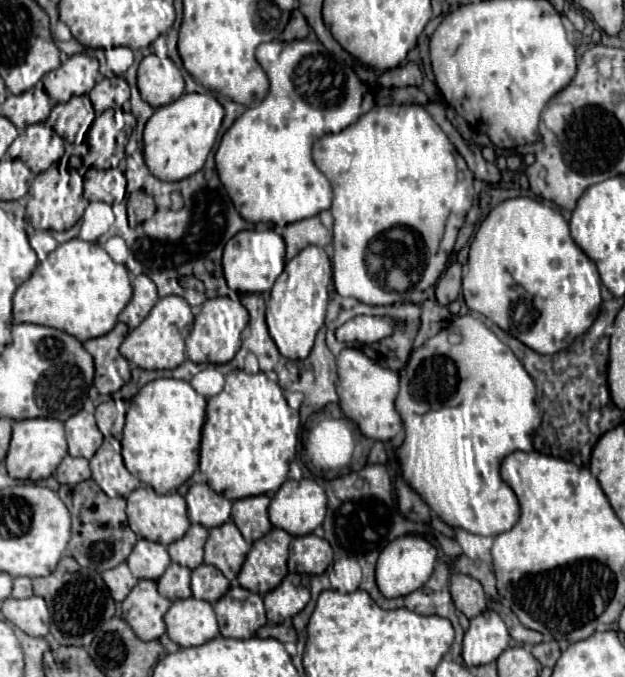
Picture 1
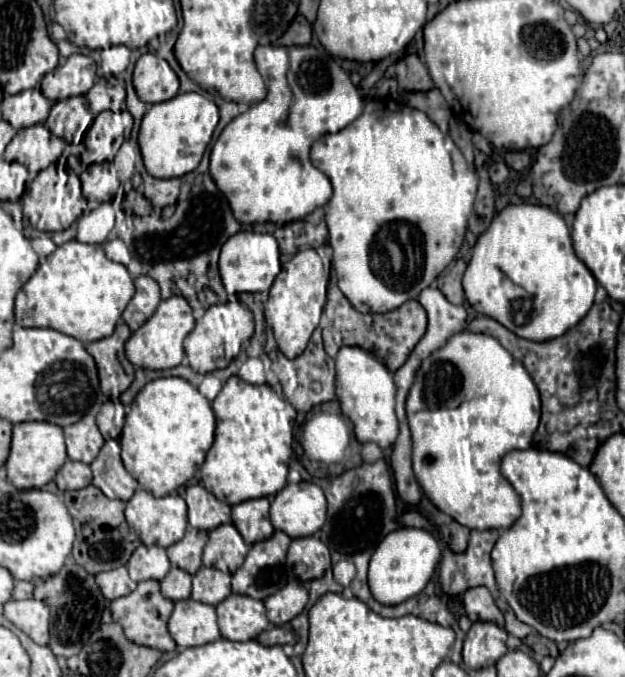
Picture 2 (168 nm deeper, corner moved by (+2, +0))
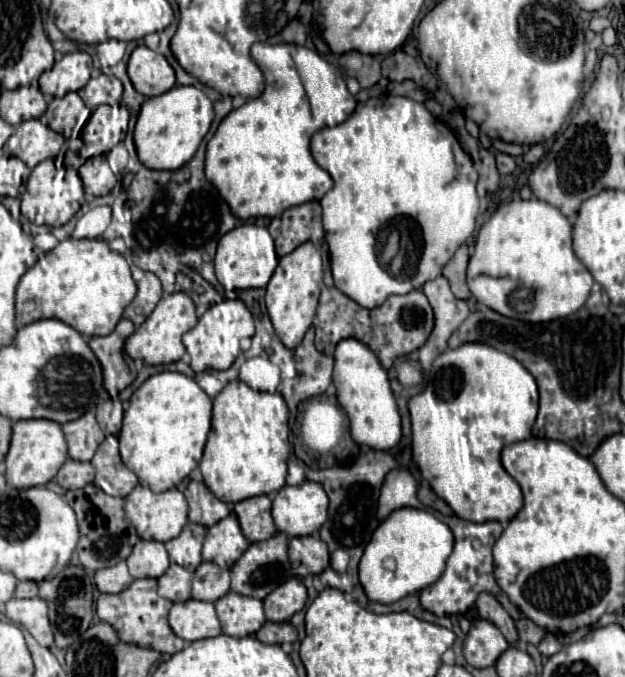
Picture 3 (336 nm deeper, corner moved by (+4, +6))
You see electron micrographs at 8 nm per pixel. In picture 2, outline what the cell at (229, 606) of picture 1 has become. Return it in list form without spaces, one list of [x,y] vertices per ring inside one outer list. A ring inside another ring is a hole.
[[[231,594],[217,604],[217,622],[221,636],[233,642],[245,642],[269,628],[261,600],[243,594]]]

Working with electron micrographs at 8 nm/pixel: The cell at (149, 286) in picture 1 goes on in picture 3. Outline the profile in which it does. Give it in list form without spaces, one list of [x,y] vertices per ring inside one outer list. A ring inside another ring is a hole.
[[[145,272],[145,276],[137,282],[137,296],[135,300],[125,308],[125,316],[137,326],[145,322],[145,318],[155,310],[159,298],[161,298],[161,282],[155,274]]]

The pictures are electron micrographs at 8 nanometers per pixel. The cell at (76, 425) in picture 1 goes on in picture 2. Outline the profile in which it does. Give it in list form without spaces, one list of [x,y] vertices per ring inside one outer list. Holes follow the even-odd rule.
[[[87,414],[83,420],[65,428],[67,454],[71,460],[81,460],[85,464],[93,462],[97,452],[103,446],[103,436],[95,424],[95,416]]]

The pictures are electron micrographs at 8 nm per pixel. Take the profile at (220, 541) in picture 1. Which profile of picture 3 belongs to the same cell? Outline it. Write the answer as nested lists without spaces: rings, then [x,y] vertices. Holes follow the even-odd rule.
[[[231,512],[227,518],[207,530],[203,544],[203,560],[215,562],[221,568],[231,568],[247,546],[249,542],[239,528],[237,516]]]

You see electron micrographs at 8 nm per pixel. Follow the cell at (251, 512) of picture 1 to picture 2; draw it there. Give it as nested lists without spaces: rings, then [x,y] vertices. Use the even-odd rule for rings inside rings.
[[[255,498],[245,500],[243,504],[235,504],[231,510],[231,520],[235,528],[239,528],[239,534],[247,544],[261,542],[273,534],[273,526],[269,522],[269,500],[267,498]]]

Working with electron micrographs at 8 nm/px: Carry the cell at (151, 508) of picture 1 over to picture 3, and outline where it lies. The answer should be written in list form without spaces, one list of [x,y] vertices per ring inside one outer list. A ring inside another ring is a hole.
[[[137,484],[135,490],[125,498],[125,514],[143,540],[167,542],[167,540],[177,538],[181,528],[187,524],[187,500],[177,489],[177,486],[167,492],[155,494],[147,486]]]

